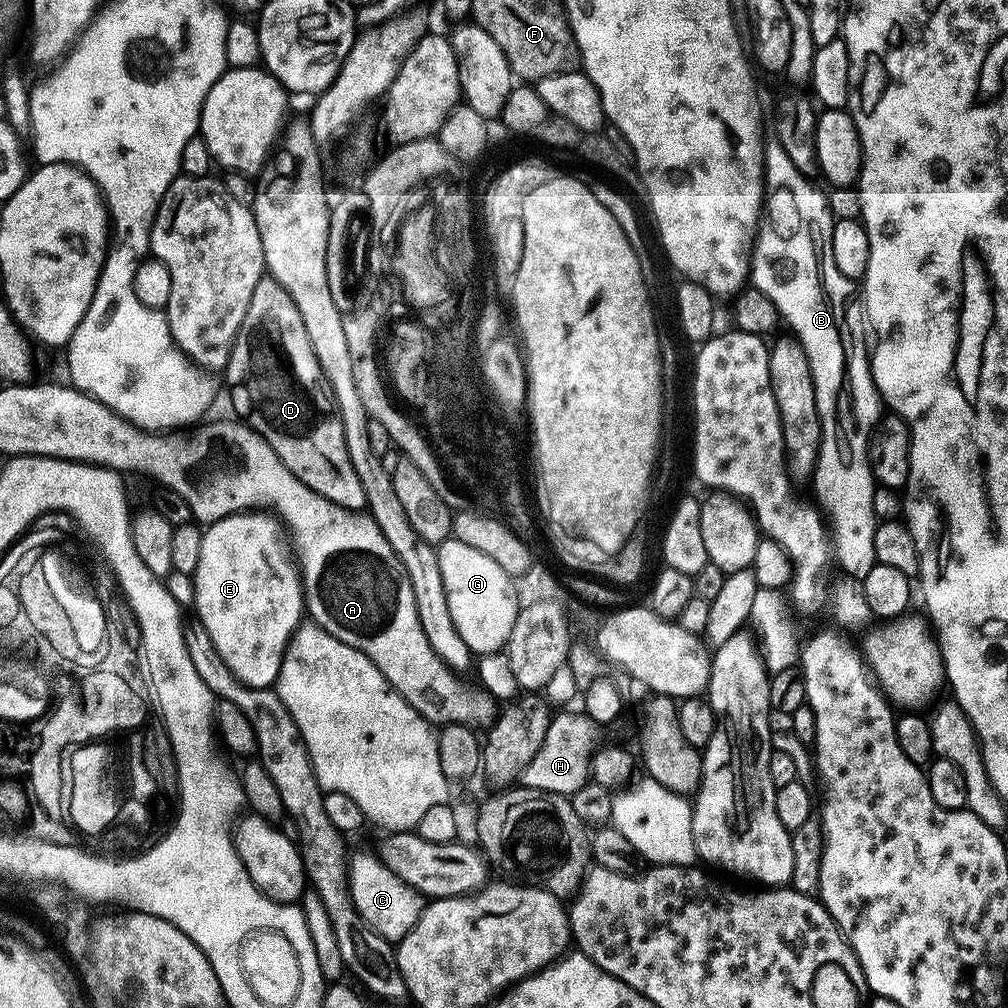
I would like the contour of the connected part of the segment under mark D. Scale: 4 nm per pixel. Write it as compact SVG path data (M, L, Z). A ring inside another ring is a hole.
M262 278L258 282L258 286L254 286L254 298L250 298L250 306L246 310L246 318L242 318L242 326L238 330L235 340L232 341L232 353L228 355L228 367L226 369L226 384L252 384L252 388L250 388L250 392L248 392L248 410L246 410L246 415L244 415L243 419L246 421L248 427L254 429L263 440L268 437L268 434L274 434L274 438L272 438L268 445L274 450L274 454L278 454L278 458L282 458L282 462L302 481L303 484L310 486L310 490L322 494L322 498L326 498L331 504L337 504L343 508L351 508L353 510L360 510L365 507L362 482L358 482L358 474L354 472L354 466L352 465L350 454L346 448L342 418L337 408L336 398L332 393L332 387L327 377L324 376L324 370L316 357L314 346L310 344L310 334L306 332L302 314L294 302L294 298L291 297L290 293L283 285L273 278ZM248 342L250 342L250 350L252 350L252 364L248 364L244 378L234 380L234 370L240 370L240 364L246 360Z

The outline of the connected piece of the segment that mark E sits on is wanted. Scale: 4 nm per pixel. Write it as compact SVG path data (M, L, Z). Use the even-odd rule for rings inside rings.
M237 514L207 525L203 529L202 554L198 554L198 566L192 576L195 619L206 626L206 634L210 634L210 642L214 642L222 662L226 662L226 666L230 666L230 670L246 686L265 690L275 685L284 649L302 623L300 612L302 616L305 611L299 579L283 580L268 561L268 548L260 532L272 532L275 528L278 528L277 521L268 514Z

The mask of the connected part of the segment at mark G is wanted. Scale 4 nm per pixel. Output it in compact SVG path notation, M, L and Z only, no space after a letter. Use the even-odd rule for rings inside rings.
M449 538L436 548L438 566L442 572L442 586L446 588L446 602L450 608L450 618L454 620L454 626L458 634L462 636L462 642L474 654L487 654L489 652L501 651L507 645L510 634L514 630L516 615L521 610L521 601L516 601L516 588L513 577L498 566L498 562L486 558L474 546L466 546L466 542Z

